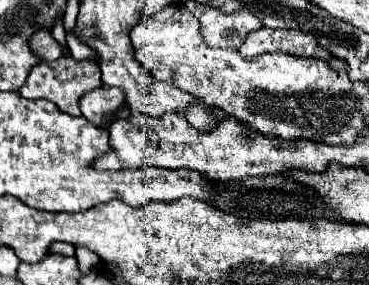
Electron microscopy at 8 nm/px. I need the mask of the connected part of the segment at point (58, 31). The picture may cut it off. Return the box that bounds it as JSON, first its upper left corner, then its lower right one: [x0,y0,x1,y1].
[53,16,70,56]

